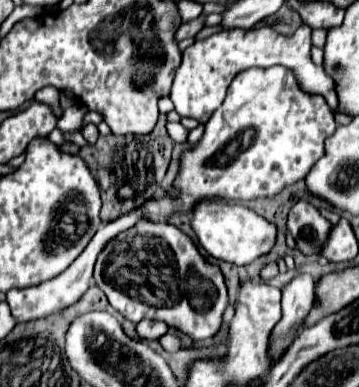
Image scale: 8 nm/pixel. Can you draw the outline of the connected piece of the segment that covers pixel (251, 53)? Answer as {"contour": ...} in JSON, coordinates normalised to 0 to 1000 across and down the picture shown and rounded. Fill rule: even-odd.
{"contour":[[[844,59],[813,90],[791,96],[752,70],[724,75],[652,75],[652,80],[613,80],[585,90],[579,101],[546,106],[507,137],[507,163],[490,178],[490,199],[479,214],[474,256],[485,266],[485,282],[501,302],[540,302],[557,318],[574,318],[585,297],[618,271],[618,256],[630,251],[630,235],[646,214],[646,204],[696,173],[758,173],[758,168],[791,168],[830,194],[830,214],[841,214],[847,235],[897,245],[919,282],[936,292],[936,313],[953,323],[942,282],[942,245],[936,245],[936,214],[925,199],[897,178],[880,173],[866,152],[866,72]]]}

